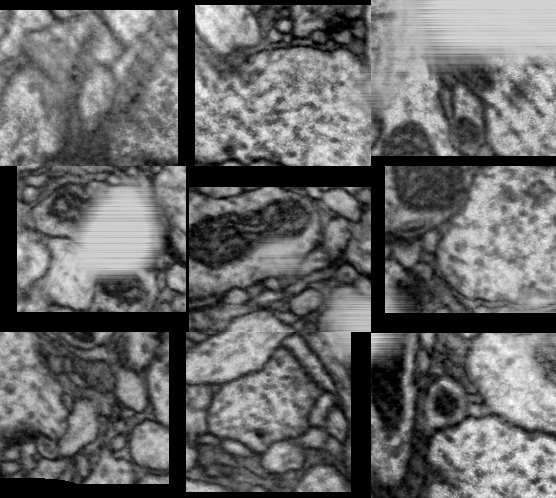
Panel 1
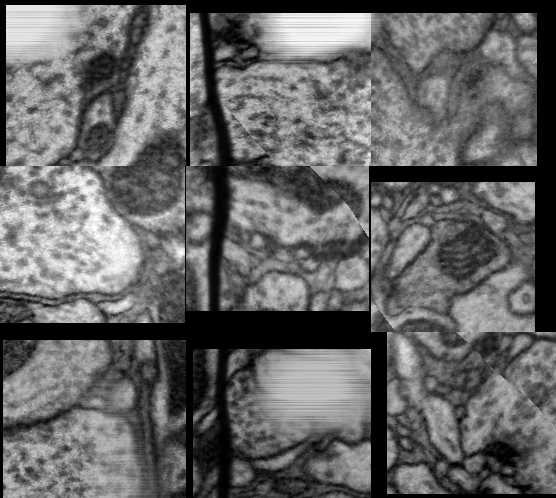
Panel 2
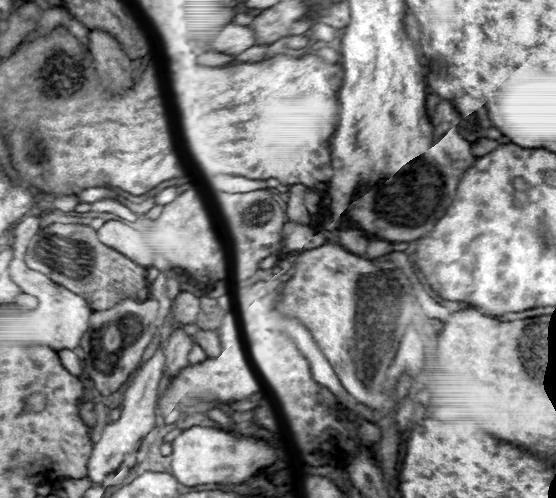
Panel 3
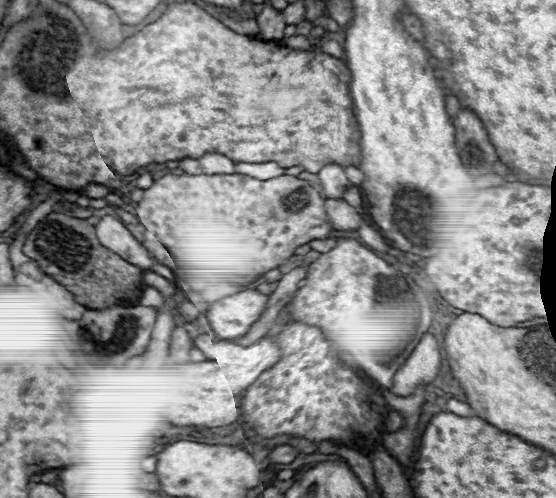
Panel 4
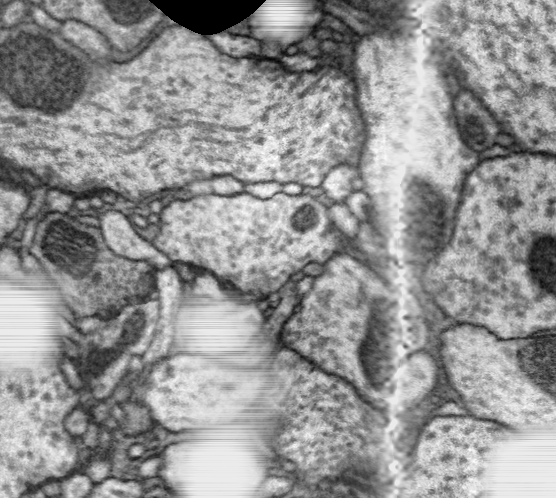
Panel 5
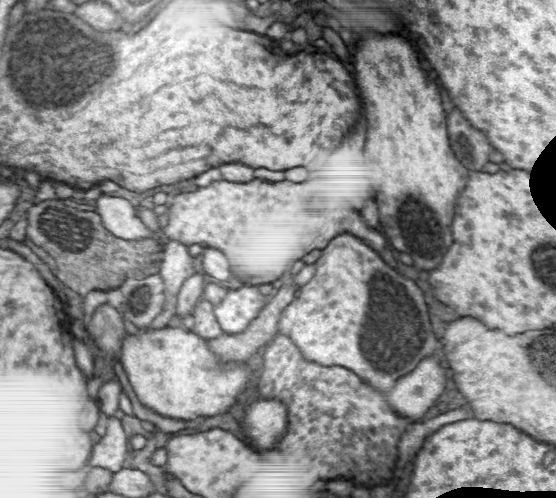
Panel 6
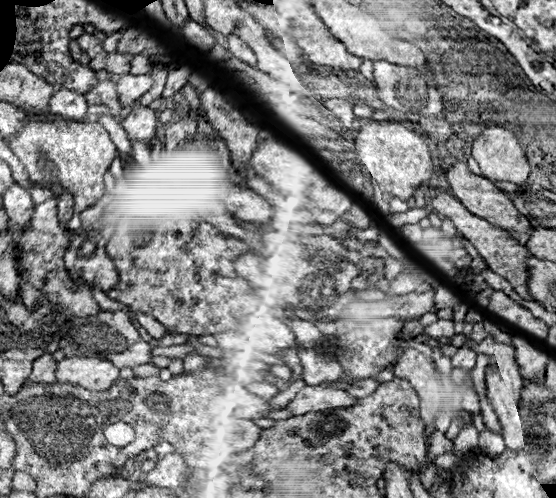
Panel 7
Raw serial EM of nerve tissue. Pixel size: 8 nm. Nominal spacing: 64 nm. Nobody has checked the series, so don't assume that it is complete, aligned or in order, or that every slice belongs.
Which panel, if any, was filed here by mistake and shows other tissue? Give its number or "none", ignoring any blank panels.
7

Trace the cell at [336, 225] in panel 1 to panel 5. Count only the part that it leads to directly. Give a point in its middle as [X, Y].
[338, 184]

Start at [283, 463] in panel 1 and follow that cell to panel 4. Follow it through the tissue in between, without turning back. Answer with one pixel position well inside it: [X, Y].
[281, 455]

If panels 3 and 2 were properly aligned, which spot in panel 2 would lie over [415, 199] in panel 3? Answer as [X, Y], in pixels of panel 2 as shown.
[139, 192]

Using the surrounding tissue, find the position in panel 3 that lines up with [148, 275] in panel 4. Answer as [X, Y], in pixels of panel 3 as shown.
[158, 271]

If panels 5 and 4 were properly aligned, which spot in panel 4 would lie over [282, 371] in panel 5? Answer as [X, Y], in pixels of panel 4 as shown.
[282, 346]

